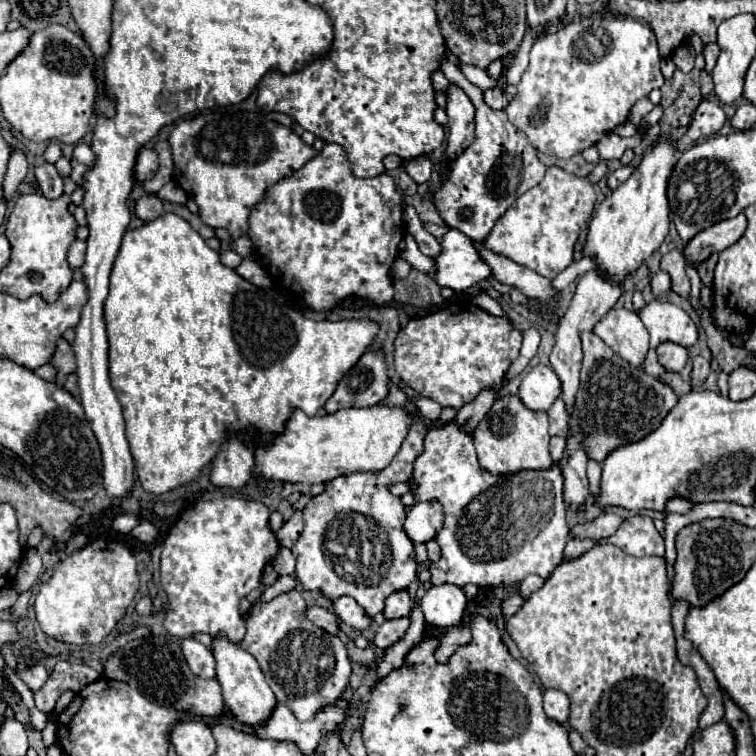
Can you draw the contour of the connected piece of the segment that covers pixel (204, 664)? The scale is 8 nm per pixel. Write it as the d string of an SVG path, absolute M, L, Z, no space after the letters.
M189 637L189 639L183 641L183 655L185 655L191 671L197 677L203 677L203 679L213 679L215 677L215 657L197 639Z

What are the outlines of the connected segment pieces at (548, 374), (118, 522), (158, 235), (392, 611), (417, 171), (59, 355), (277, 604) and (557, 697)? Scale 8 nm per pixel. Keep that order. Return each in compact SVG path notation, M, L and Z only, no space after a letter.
M537 365L521 381L519 399L533 411L547 411L561 395L561 381L551 367Z
M119 515L119 517L115 517L111 527L119 533L131 533L139 525L139 521L141 521L141 517L137 517L137 515Z
M165 213L153 221L143 223L137 229L129 229L123 235L123 245L113 265L111 273L111 289L105 301L105 323L109 335L109 375L111 387L117 391L117 399L123 407L123 417L127 425L127 441L131 445L131 453L135 457L135 469L139 481L145 491L161 495L171 491L183 483L189 483L197 477L203 465L213 461L217 455L217 445L225 439L227 425L245 423L247 429L259 429L267 439L275 433L283 431L285 419L289 419L295 407L303 407L303 411L313 417L317 409L333 395L339 379L359 361L359 357L371 347L379 333L379 325L371 319L343 319L343 321L313 321L303 317L299 311L289 307L277 291L255 287L237 275L235 269L221 265L219 253L207 247L203 237L179 215Z
M407 589L395 591L387 597L385 609L383 609L385 619L397 619L397 617L405 617L409 613L411 613L411 595Z
M417 157L417 159L411 159L405 167L407 175L415 181L415 183L425 183L431 175L431 161L427 161L425 157Z
M59 339L59 341L57 341L57 351L55 351L51 363L53 363L53 365L57 367L57 371L59 371L55 383L57 383L59 387L63 387L67 375L75 371L75 355L73 355L73 351L71 351L71 345L69 345L65 339Z
M293 589L275 597L269 603L255 605L245 619L247 633L239 643L241 649L251 653L275 697L287 705L299 721L309 721L327 705L337 703L349 685L351 661L339 637L321 631L305 619L305 599Z
M545 689L543 691L543 709L545 713L555 719L557 723L565 723L567 717L569 717L569 709L571 709L571 703L569 703L569 697L559 691L559 689Z

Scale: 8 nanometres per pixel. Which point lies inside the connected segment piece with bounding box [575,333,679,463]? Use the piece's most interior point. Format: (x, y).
(617, 404)

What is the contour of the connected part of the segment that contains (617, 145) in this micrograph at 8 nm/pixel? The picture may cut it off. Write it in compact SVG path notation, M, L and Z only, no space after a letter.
M607 133L599 143L597 143L597 151L601 155L601 159L621 159L621 155L625 153L625 149L635 149L637 145L641 145L645 133L639 133L631 139L623 139L615 133Z

